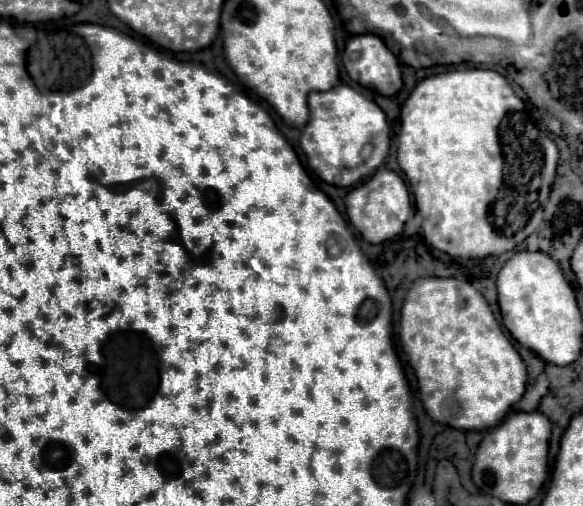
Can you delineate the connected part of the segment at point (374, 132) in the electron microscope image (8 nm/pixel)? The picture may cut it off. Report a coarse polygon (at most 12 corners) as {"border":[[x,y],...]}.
{"border":[[349,85],[309,93],[299,145],[351,187],[383,165],[385,113]]}

